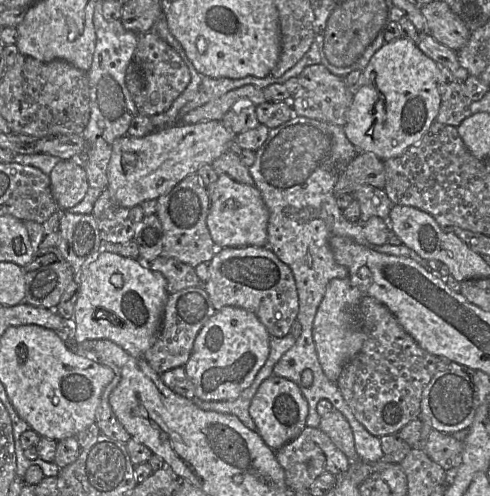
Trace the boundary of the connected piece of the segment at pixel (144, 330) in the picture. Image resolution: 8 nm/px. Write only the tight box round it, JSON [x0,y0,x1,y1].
[73,252,168,357]

